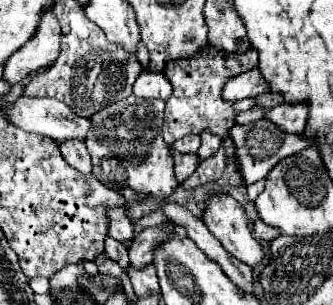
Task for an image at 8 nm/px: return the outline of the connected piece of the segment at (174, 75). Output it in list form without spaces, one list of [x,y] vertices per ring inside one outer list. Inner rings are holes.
[[[206,45],[200,53],[196,53],[190,59],[178,59],[166,63],[164,75],[172,83],[172,95],[166,99],[164,109],[164,141],[172,145],[176,139],[190,135],[190,133],[202,133],[210,131],[218,137],[226,137],[230,127],[234,127],[234,103],[222,99],[222,87],[230,77],[236,77],[244,71],[250,71],[258,67],[258,53],[246,51],[240,55],[224,55],[220,51],[214,51],[210,45]]]

